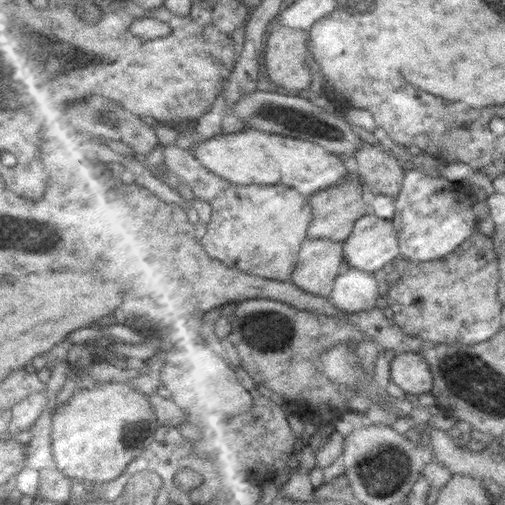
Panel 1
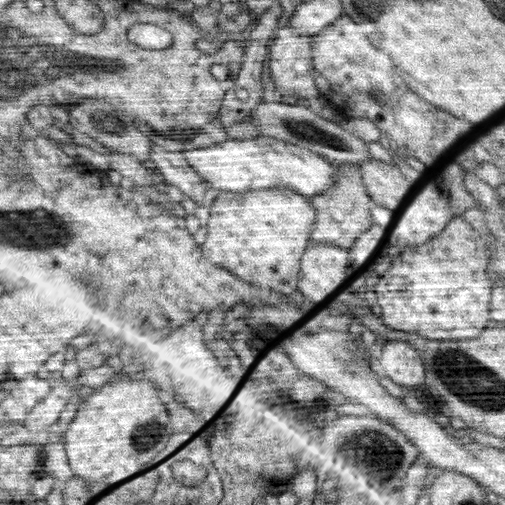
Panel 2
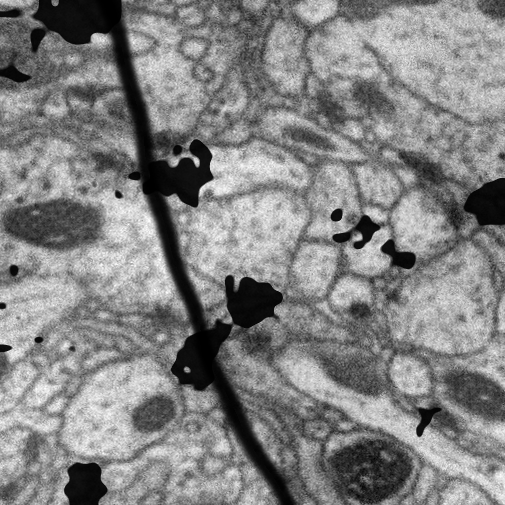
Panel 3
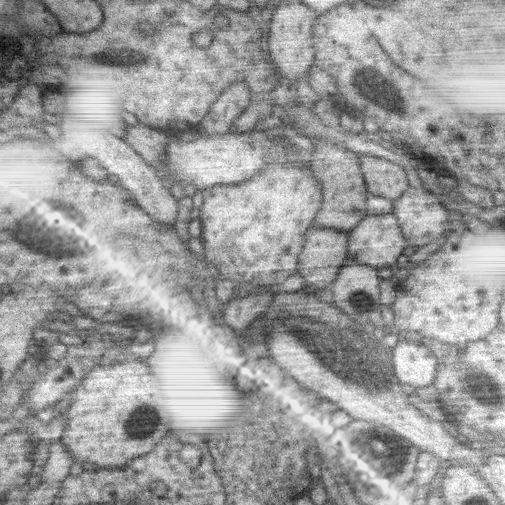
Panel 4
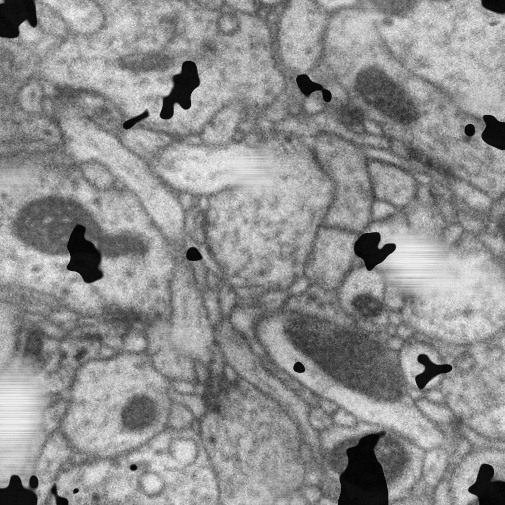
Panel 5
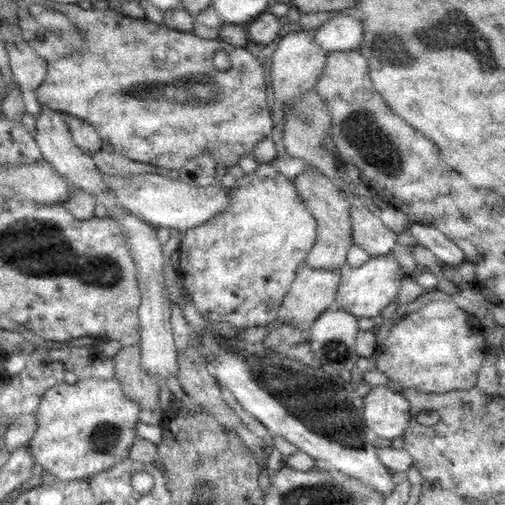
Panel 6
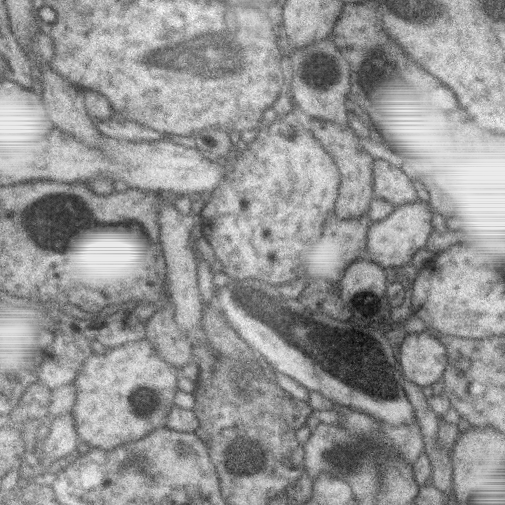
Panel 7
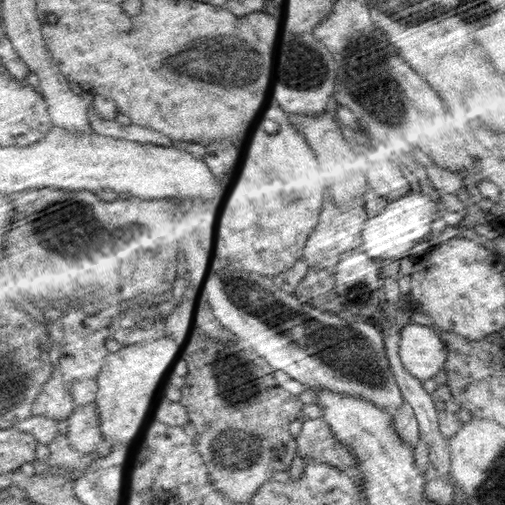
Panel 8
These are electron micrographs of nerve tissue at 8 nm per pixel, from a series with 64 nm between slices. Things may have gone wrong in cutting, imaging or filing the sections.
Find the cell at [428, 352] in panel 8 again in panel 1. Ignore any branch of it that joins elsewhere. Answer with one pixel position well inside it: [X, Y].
[408, 370]

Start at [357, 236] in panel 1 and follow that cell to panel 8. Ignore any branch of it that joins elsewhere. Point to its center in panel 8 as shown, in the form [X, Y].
[388, 236]

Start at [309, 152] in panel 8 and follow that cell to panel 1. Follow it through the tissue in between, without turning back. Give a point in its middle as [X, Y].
[260, 229]

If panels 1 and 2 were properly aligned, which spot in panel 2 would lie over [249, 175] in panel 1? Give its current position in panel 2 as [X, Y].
[249, 182]

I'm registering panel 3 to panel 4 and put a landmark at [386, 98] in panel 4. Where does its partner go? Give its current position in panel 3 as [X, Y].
[382, 107]

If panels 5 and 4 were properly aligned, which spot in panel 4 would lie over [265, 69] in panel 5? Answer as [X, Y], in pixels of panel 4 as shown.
[259, 64]

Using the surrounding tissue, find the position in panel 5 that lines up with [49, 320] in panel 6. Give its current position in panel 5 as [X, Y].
[78, 295]

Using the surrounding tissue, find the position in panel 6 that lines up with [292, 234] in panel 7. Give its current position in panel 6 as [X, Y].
[267, 275]

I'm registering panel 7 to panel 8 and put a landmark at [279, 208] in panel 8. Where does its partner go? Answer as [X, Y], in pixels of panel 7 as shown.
[288, 216]

